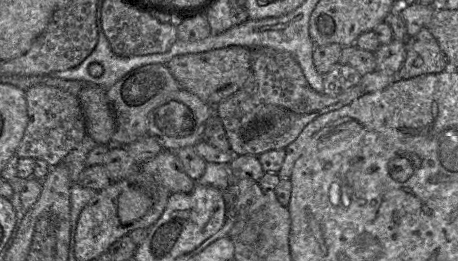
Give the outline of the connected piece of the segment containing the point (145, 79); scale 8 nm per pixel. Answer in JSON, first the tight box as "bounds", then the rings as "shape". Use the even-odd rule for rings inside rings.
{"bounds":[106,64,181,147],"shape":[[[149,64],[134,69],[106,90],[115,117],[111,145],[125,147],[147,135],[149,113],[168,95],[181,89],[166,64]]]}

